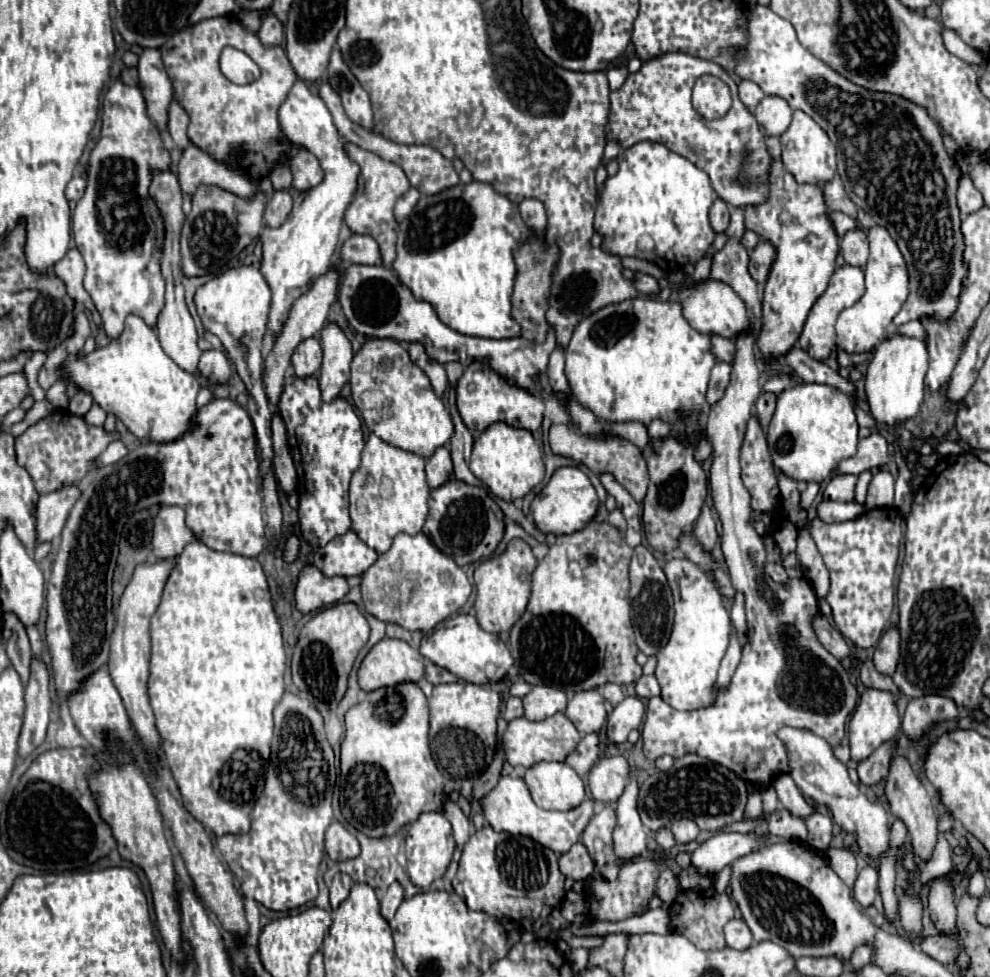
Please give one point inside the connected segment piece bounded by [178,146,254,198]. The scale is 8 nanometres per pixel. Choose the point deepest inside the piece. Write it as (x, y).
(196, 167)

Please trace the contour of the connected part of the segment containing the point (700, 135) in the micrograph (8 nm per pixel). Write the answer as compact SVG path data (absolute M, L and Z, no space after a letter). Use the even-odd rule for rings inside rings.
M668 52L642 64L642 68L636 74L630 74L626 78L622 88L610 92L606 140L616 140L622 148L630 148L636 142L644 142L644 140L664 144L672 152L684 156L694 166L704 170L712 180L714 192L732 208L764 204L770 194L768 178L764 180L764 184L758 184L744 180L742 176L744 168L752 164L748 156L750 148L742 140L744 128L758 128L758 122L752 116L752 112L740 102L738 86L730 78L730 74L710 60L694 58L682 52ZM704 74L718 76L730 86L734 104L722 120L706 120L692 108L690 102L692 86Z

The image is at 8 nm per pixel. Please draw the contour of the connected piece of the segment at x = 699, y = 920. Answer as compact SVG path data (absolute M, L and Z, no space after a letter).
M694 866L680 870L678 884L680 884L678 896L670 906L670 930L686 936L702 950L722 950L726 946L722 928L728 920L734 918L732 898L726 892L718 894L714 888L714 876L700 874Z

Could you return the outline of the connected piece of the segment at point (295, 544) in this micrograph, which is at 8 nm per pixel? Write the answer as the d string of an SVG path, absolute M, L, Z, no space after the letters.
M290 534L284 544L282 544L282 550L284 550L284 560L286 562L294 562L298 558L298 552L300 552L300 538L296 534Z

